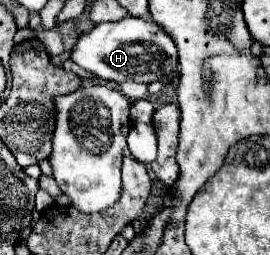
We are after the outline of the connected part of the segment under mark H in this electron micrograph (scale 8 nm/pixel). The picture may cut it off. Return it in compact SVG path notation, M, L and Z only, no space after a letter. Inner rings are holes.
M122 18L118 22L96 24L90 32L80 34L70 52L70 60L94 76L110 82L144 82L150 84L178 70L178 52L172 38L156 24L144 18Z

